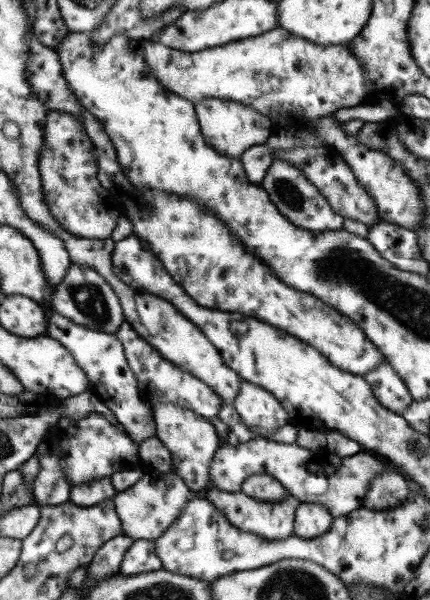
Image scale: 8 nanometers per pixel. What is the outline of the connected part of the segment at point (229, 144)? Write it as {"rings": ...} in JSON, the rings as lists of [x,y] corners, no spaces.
{"rings":[[[204,97],[194,105],[194,112],[204,141],[214,151],[232,161],[239,160],[248,147],[263,144],[275,129],[271,119],[234,101],[225,101],[216,97]]]}

